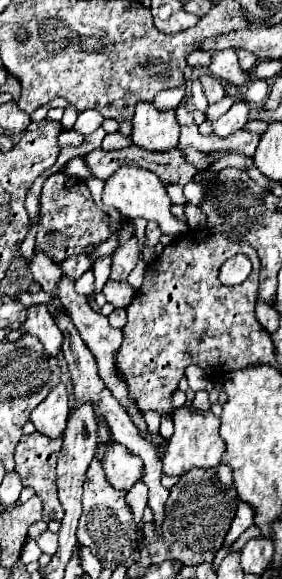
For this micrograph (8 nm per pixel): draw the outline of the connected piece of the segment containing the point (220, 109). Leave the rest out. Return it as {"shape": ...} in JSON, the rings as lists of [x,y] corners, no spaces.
{"shape":[[[231,96],[224,97],[219,103],[209,105],[206,115],[207,119],[212,123],[217,121],[219,117],[225,114],[234,103],[234,98]]]}

